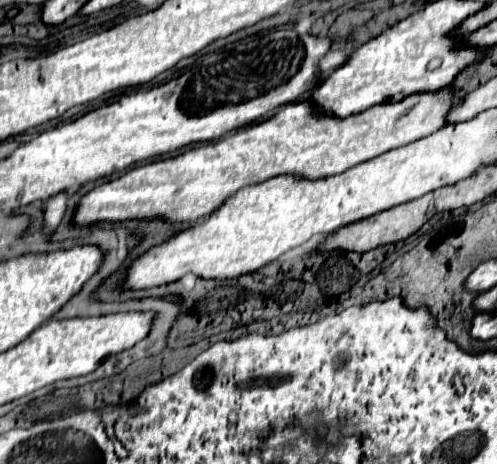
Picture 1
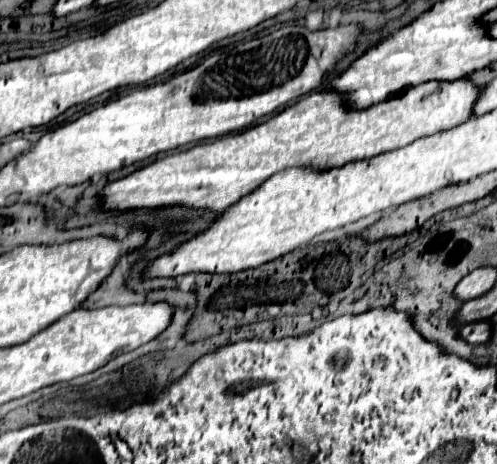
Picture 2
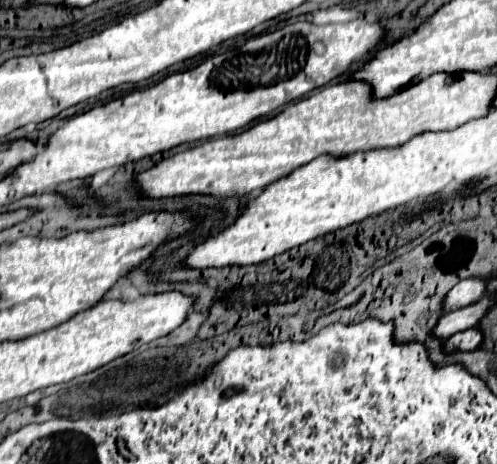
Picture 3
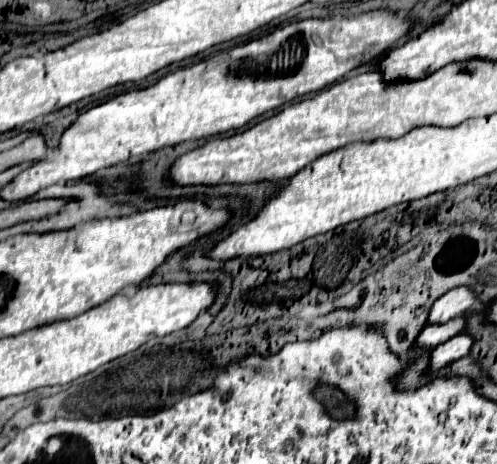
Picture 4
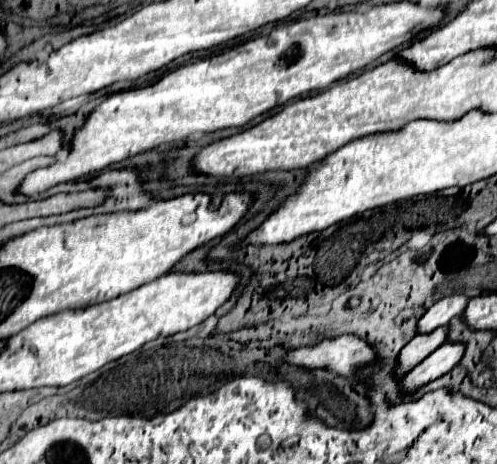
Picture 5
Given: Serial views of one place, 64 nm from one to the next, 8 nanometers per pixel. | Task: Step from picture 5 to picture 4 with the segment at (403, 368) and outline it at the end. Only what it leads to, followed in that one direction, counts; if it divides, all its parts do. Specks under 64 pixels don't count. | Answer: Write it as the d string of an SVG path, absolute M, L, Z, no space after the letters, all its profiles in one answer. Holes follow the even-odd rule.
M466 314L456 316L454 320L448 320L448 322L444 322L444 324L428 324L428 326L420 332L416 344L418 344L418 348L422 348L422 346L436 348L438 344L446 342L448 338L452 338L452 336L464 332L464 328L466 328Z

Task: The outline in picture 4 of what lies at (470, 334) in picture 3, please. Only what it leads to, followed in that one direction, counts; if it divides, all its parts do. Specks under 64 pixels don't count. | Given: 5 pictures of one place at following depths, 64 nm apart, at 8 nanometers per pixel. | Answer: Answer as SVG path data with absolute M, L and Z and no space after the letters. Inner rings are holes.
M464 332L464 334L458 334L458 336L446 340L444 344L436 346L432 350L432 366L430 366L430 370L436 372L442 366L466 356L470 352L470 348L472 348L472 342L474 342L474 338Z

